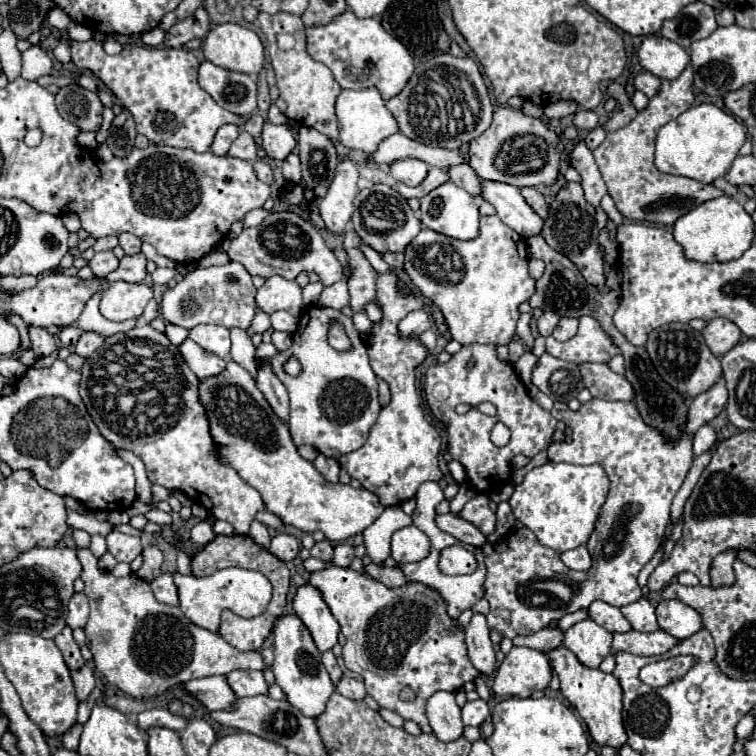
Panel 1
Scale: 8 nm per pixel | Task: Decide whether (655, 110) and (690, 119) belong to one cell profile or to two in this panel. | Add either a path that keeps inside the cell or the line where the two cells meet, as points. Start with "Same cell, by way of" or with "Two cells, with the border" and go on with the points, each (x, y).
Two cells, with the border (693, 105), (689, 110), (685, 110), (683, 114), (677, 116), (677, 118), (667, 122), (658, 131), (654, 151), (654, 163), (657, 167)

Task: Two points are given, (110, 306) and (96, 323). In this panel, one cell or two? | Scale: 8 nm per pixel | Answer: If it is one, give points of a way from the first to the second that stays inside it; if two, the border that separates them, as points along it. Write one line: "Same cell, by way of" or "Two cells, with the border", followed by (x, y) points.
Two cells, with the border (102, 292), (103, 298), (99, 310), (107, 320), (124, 322), (136, 319), (138, 321)

